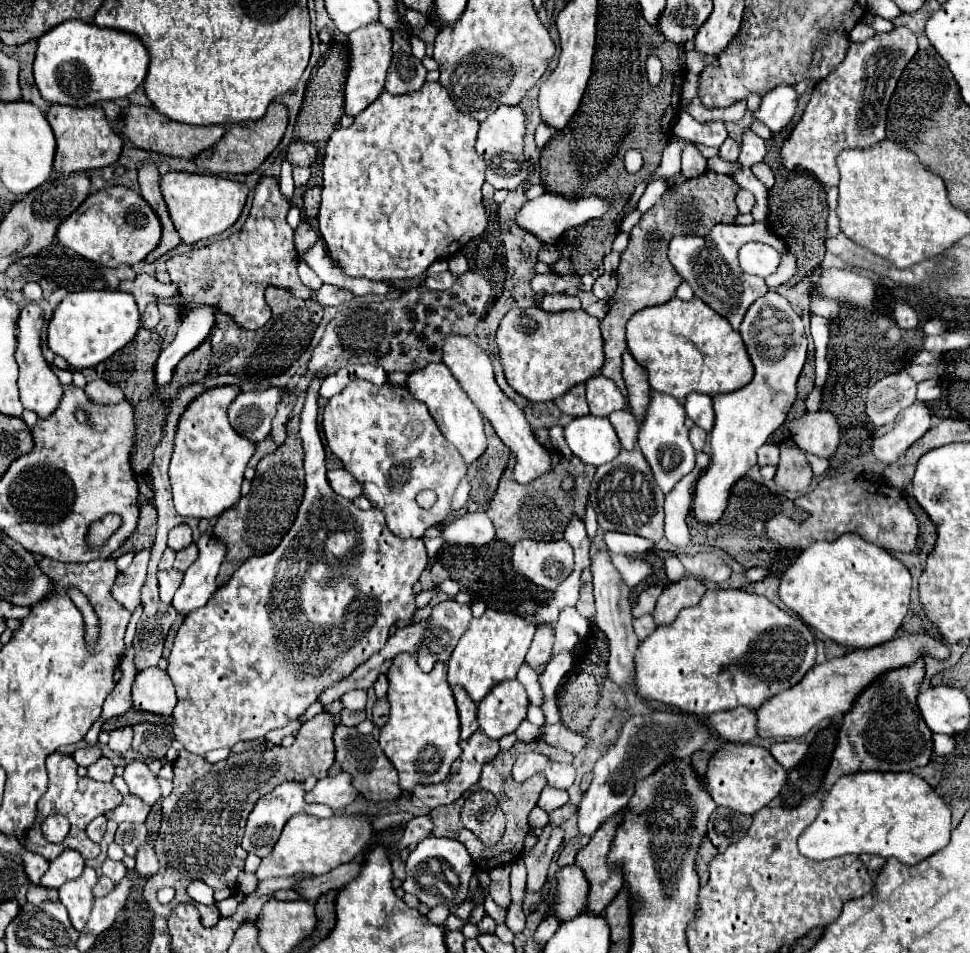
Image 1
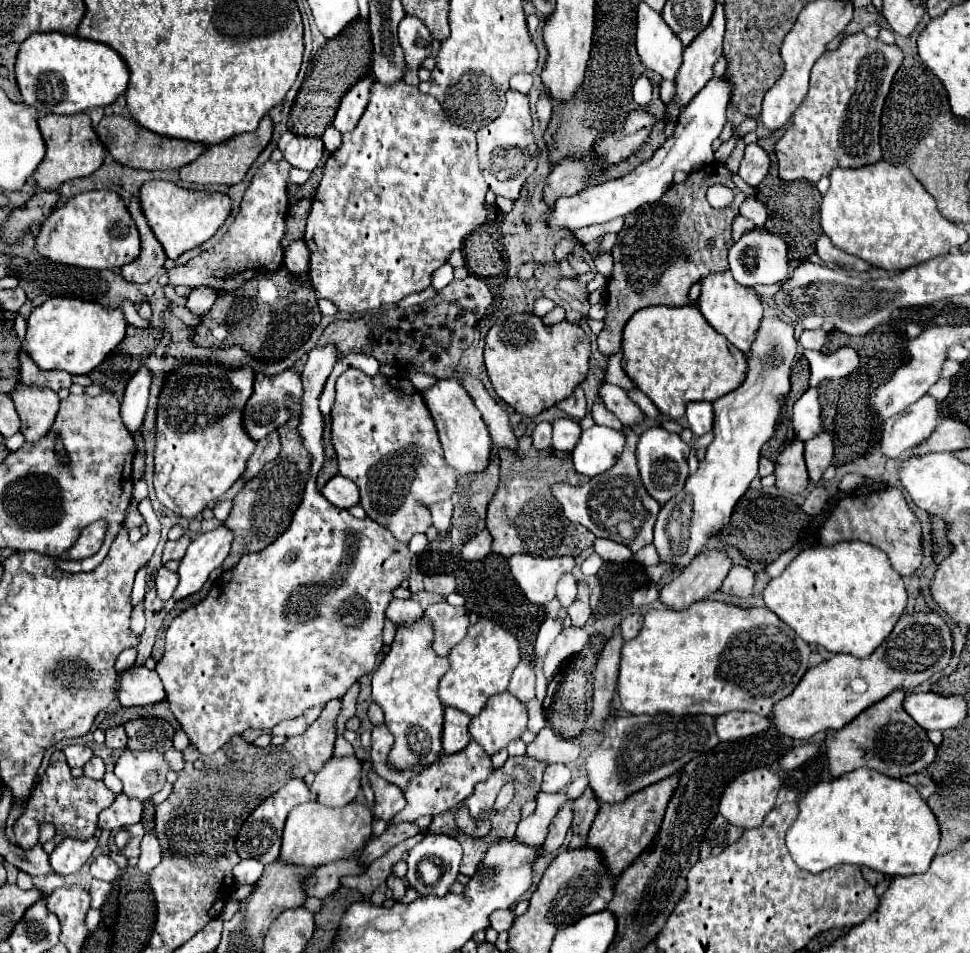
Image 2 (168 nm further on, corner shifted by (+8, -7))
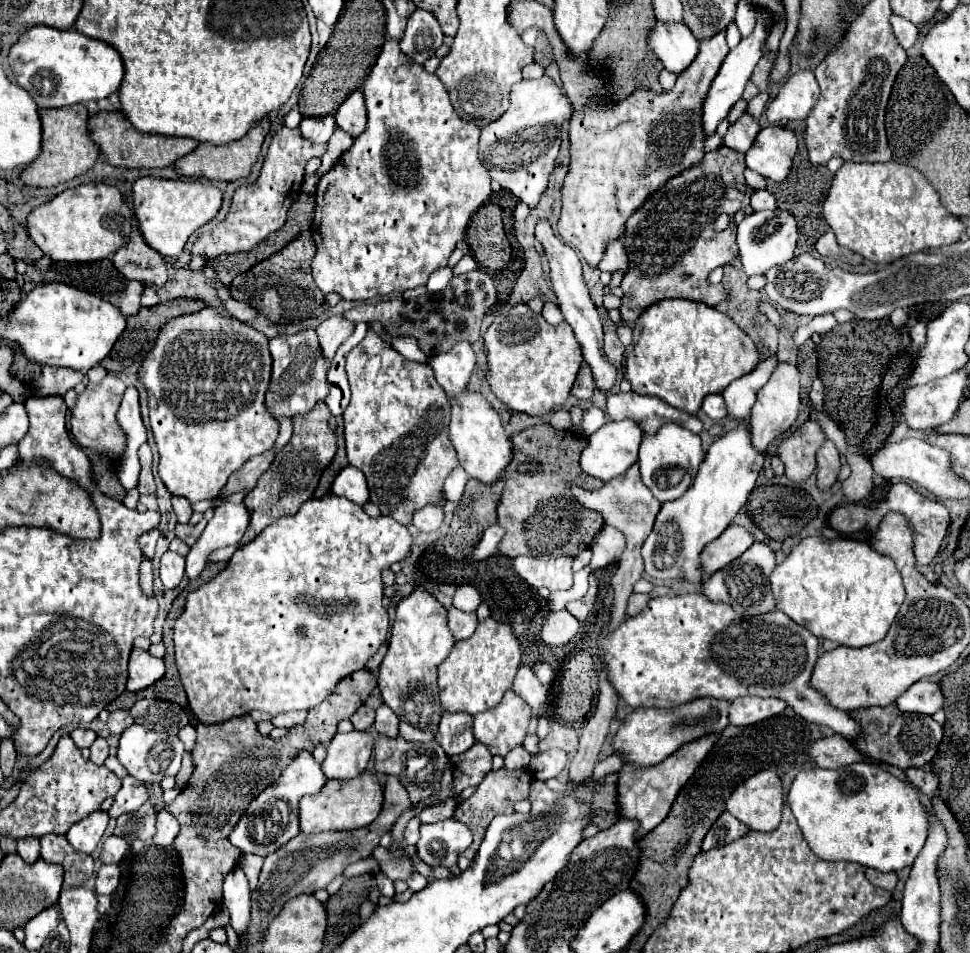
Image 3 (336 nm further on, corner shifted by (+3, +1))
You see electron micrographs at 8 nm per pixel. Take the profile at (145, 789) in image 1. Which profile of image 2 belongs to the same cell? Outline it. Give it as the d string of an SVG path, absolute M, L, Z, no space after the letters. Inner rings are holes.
M123 749L115 763L115 775L123 781L123 793L135 799L149 799L165 785L169 763L161 751Z

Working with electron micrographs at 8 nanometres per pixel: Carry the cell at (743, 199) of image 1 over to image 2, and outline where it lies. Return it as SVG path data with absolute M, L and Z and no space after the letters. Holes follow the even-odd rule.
M745 199L741 205L741 215L751 219L757 227L763 227L767 221L767 207L759 199Z

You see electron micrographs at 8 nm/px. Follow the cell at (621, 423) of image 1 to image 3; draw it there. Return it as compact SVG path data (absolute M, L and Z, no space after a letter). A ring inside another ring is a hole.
M540 221L536 225L536 239L544 245L544 251L546 251L546 257L548 257L548 263L550 263L550 279L552 279L552 287L554 287L554 293L560 301L560 309L562 309L562 315L564 319L568 321L568 325L574 329L574 335L578 339L578 343L582 345L582 351L584 351L584 361L590 365L592 369L592 375L594 375L594 381L596 381L596 389L602 391L602 393L610 393L610 389L614 387L614 383L618 381L618 371L612 363L608 363L606 355L604 355L604 349L602 349L602 321L600 321L600 315L588 295L588 287L582 279L582 267L580 267L580 259L576 255L576 251L572 247L568 247L566 243L562 243L550 223L546 221Z

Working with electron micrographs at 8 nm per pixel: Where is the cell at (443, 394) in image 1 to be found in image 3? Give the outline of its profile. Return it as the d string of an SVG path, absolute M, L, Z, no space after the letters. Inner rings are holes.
M464 389L460 395L450 397L450 405L452 405L450 441L458 453L460 465L470 477L482 483L494 483L502 475L512 457L512 443L500 423L498 413L490 407L482 393L470 389Z

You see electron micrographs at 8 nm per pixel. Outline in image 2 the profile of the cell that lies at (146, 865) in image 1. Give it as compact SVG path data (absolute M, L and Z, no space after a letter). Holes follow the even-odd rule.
M147 833L141 841L141 855L139 855L139 871L149 873L153 871L163 857L163 849L159 843L159 837L155 833Z

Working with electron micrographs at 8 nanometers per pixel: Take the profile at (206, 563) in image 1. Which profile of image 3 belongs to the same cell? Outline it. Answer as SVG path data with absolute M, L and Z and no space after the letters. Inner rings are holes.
M224 503L214 511L214 517L208 521L206 529L198 537L198 541L190 547L190 553L186 555L186 577L196 579L204 567L208 565L208 557L212 551L236 545L246 527L248 527L250 515L246 507L240 503Z

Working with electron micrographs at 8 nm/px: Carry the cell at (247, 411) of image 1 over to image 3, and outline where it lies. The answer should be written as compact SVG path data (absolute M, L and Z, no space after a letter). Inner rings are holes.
M308 329L298 335L278 335L270 341L270 353L272 353L272 377L270 387L266 391L266 407L268 413L278 417L296 417L306 415L318 401L324 401L328 395L328 383L326 383L326 371L328 363L324 363L324 357L320 355L318 337L314 329Z

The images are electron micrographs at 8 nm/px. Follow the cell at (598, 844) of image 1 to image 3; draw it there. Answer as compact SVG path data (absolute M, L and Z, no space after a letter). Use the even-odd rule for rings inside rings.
M712 735L712 739L698 739L698 743L684 745L682 751L676 751L676 755L670 755L664 759L664 763L658 763L656 767L632 767L622 765L618 771L618 811L620 819L634 819L638 821L636 839L642 839L652 831L660 821L666 819L678 791L684 787L684 783L692 777L696 767L702 763L706 753L712 749L712 743L718 735Z

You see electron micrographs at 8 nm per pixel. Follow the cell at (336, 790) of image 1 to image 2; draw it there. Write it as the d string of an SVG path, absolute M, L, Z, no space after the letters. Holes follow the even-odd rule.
M351 755L351 757L331 757L327 765L315 775L315 781L311 785L311 791L317 795L317 801L329 807L343 807L351 803L357 797L359 791L359 779L361 779L361 761Z

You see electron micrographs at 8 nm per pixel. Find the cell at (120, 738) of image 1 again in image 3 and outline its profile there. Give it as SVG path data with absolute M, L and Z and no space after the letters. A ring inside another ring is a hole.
M114 711L114 713L110 713L110 717L108 717L108 729L110 729L110 733L114 733L114 735L122 735L132 723L134 723L134 719L130 717L128 711Z

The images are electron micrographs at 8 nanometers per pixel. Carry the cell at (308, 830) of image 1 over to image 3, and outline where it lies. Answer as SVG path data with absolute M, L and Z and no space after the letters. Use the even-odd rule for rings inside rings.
M364 773L350 781L326 781L316 795L304 795L300 799L300 831L322 833L322 831L352 831L370 825L382 809L382 787L374 775Z

